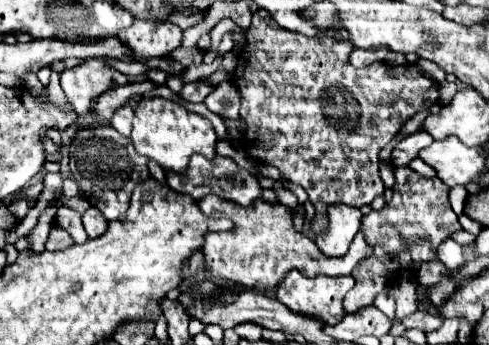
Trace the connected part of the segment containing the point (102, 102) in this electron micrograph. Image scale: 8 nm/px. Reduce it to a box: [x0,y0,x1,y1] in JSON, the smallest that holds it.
[95,80,155,124]

